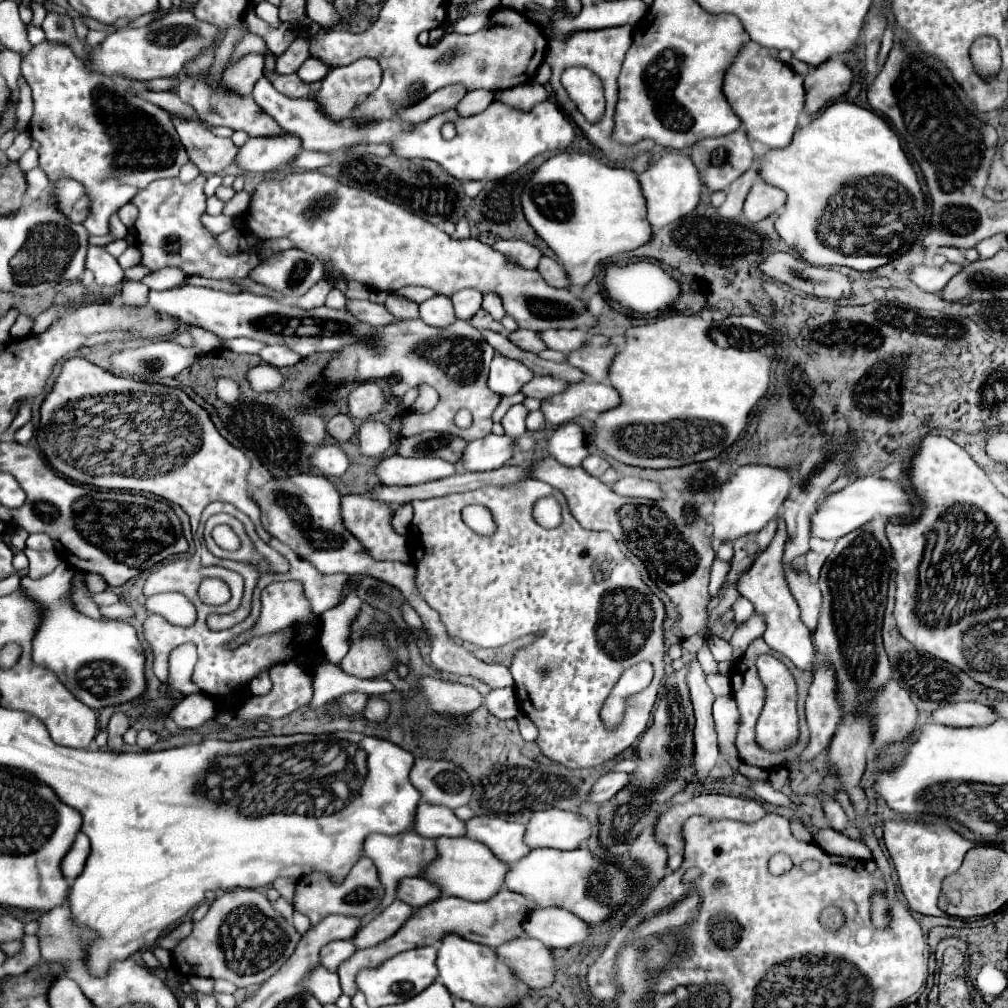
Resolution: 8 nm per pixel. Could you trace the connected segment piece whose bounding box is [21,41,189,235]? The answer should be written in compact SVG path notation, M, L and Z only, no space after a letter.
M49 41L35 45L33 55L25 55L21 73L29 83L33 97L33 117L29 123L29 133L35 141L39 141L39 167L51 181L59 177L71 177L83 183L85 191L91 197L91 215L83 225L91 235L107 235L109 215L113 211L119 211L151 181L177 177L179 169L189 163L189 155L177 139L177 131L167 111L131 93L123 81L87 69L85 63L75 57L69 47Z

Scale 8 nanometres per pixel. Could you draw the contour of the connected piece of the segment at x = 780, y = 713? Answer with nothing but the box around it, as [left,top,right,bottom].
[757,655,799,751]

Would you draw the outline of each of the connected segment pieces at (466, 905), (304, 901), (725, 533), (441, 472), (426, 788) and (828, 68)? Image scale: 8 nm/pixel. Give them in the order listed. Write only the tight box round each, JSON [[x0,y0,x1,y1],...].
[[337,889,537,997],[295,857,383,925],[713,465,791,543],[375,455,457,485],[411,759,473,809],[805,59,853,113]]

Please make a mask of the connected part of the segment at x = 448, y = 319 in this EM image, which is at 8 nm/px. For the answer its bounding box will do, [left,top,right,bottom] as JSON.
[419,295,457,327]

